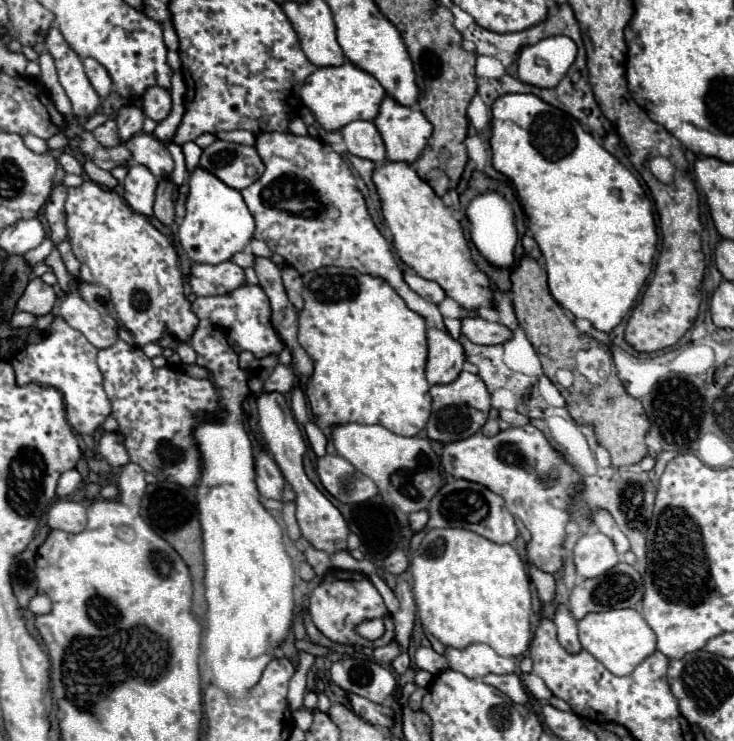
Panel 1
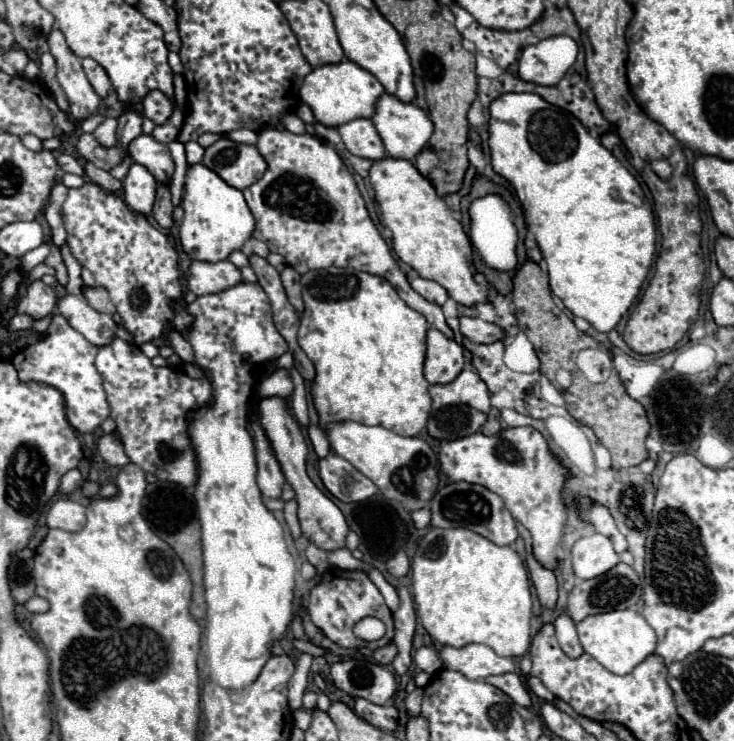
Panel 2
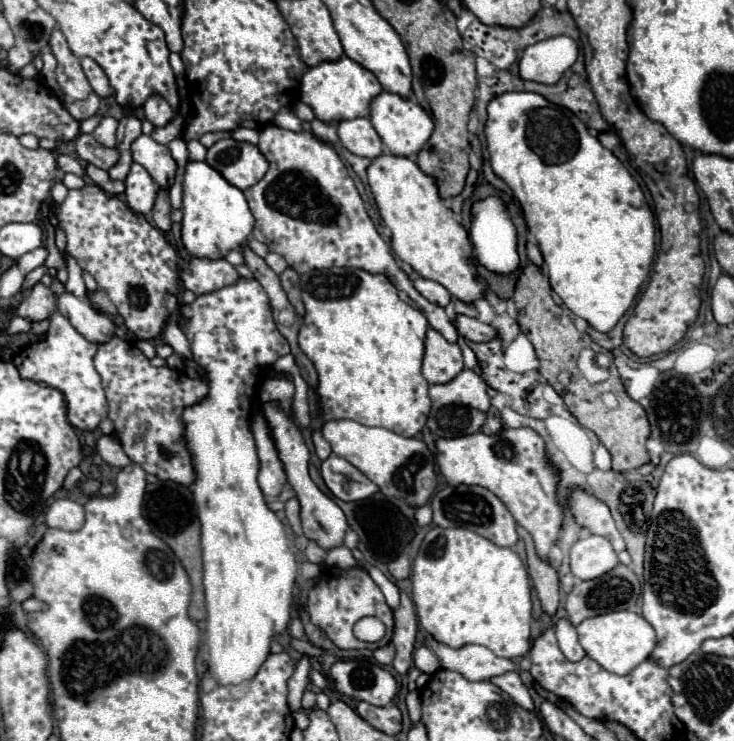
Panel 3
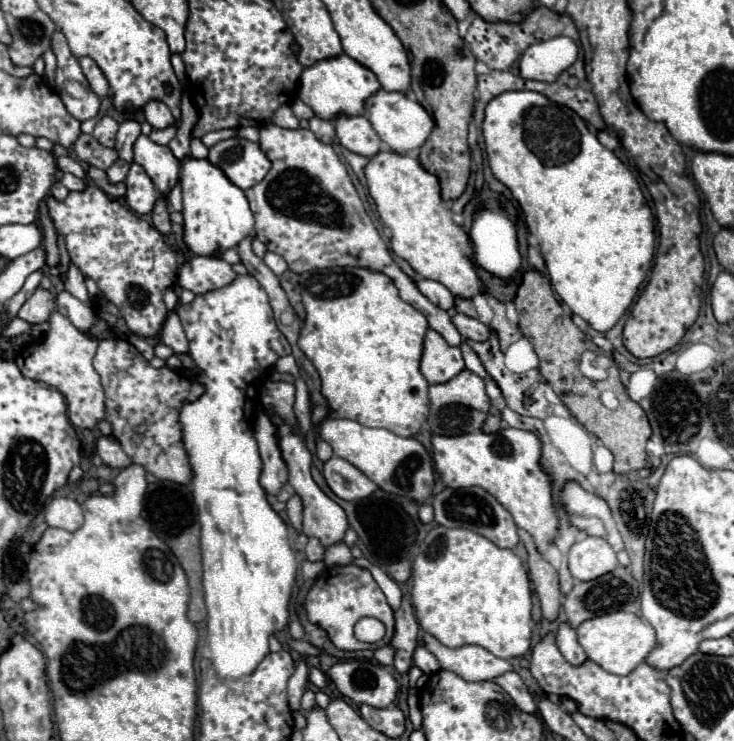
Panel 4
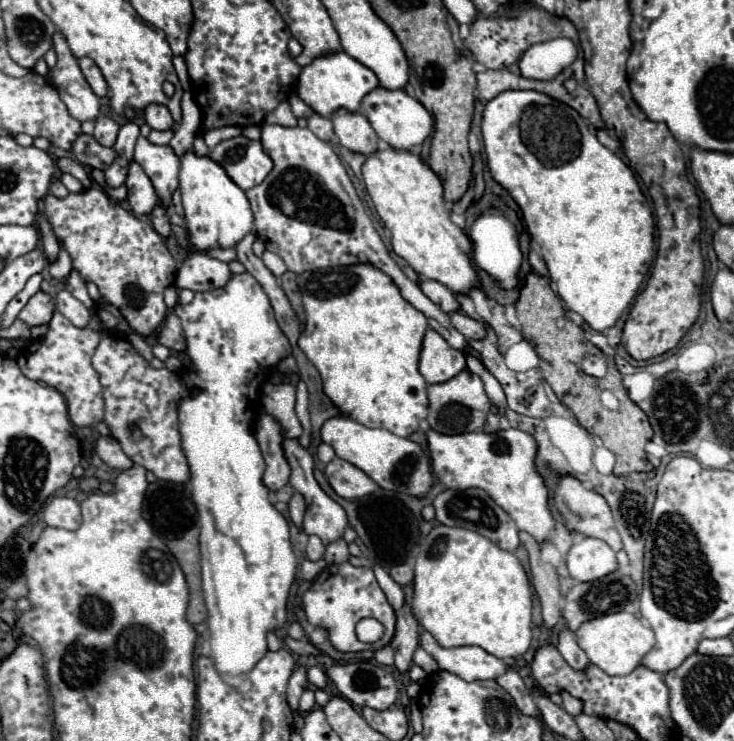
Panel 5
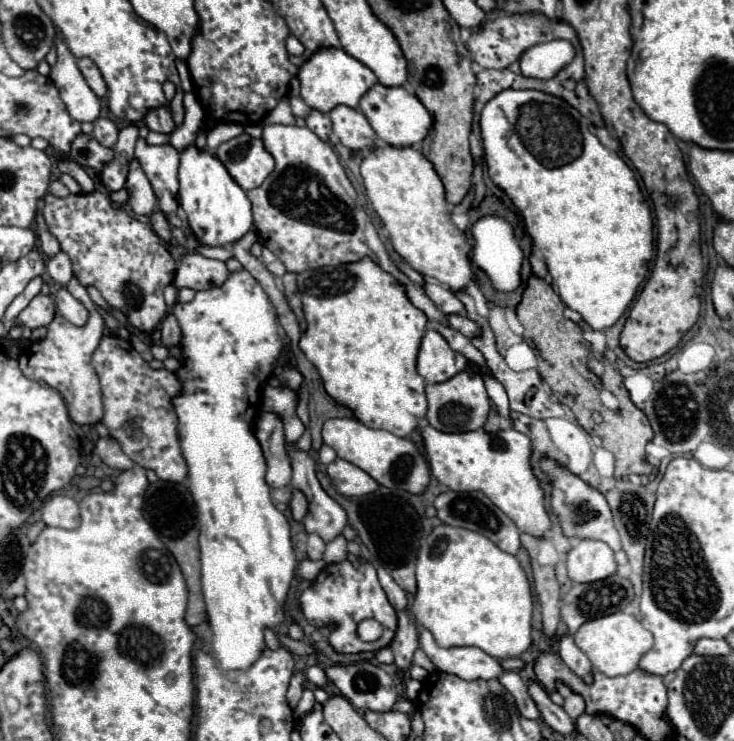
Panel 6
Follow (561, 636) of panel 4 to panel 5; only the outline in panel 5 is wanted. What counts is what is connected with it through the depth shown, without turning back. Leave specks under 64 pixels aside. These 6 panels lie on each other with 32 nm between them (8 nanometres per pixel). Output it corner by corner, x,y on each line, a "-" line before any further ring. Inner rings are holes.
562,628
558,634
558,652
564,656
564,660
572,666
572,668
586,668
590,664
588,656
584,654
584,650
578,646
576,636
570,628

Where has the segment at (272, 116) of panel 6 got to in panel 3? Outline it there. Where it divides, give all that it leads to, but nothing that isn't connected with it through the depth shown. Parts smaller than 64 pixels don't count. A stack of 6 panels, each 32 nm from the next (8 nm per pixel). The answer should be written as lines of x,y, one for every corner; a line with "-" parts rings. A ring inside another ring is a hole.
282,108
278,114
276,114
276,120
274,120
280,128
286,128
286,130
292,130
292,132
300,132
302,130
302,120
298,116
294,116
294,112
290,108

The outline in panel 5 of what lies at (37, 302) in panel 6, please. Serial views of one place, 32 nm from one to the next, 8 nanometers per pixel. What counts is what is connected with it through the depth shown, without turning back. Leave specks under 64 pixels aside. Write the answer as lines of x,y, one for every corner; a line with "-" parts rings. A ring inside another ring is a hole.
38,290
28,304
20,310
18,318
22,322
26,322
28,326
40,326
40,324
48,324
50,318
54,314
54,298
42,290

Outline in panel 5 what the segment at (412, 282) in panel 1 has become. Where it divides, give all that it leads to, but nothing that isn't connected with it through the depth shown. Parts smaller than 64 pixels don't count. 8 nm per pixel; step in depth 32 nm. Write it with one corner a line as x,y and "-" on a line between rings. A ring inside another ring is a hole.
422,278
420,280
420,290
436,304
436,306
440,306
444,312
458,312
458,302
456,302
456,296
444,286
444,284
440,284
440,282
436,282
436,280
426,280
426,278

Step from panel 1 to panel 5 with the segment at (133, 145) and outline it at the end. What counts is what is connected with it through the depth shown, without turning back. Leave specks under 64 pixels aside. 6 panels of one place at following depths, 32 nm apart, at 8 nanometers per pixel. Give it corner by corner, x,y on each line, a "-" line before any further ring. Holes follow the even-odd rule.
140,136
134,150
134,162
138,162
152,180
164,208
170,208
170,196
178,188
180,170
180,158
174,154
174,150
170,146
152,144
148,138

